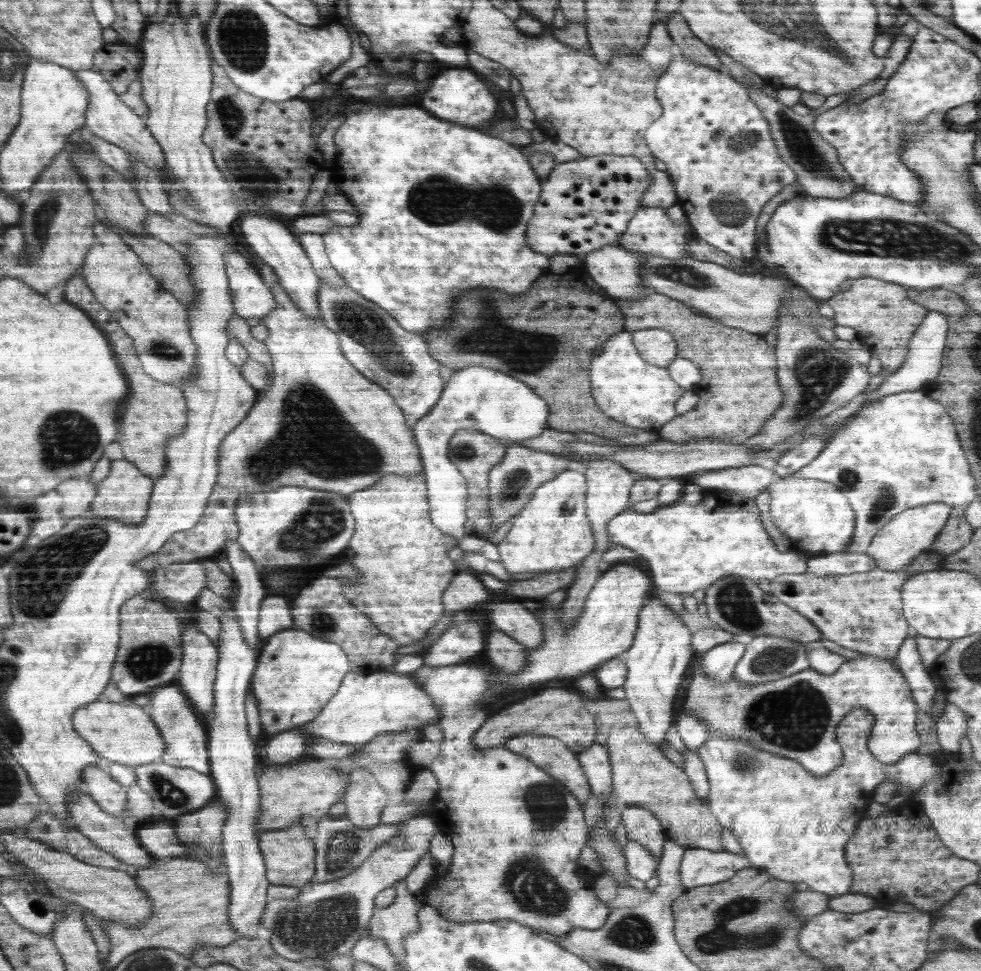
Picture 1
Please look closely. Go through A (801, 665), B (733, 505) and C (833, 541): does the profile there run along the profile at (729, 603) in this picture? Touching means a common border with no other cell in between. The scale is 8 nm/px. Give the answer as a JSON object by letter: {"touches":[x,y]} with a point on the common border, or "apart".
{"A":{"touches":[781,637]},"B":{"touches":[732,574]},"C":"apart"}

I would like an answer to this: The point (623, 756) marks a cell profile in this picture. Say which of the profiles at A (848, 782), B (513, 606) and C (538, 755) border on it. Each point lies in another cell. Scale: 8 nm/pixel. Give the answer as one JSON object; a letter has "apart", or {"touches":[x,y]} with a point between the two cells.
{"A":{"touches":[714,816]},"B":"apart","C":"apart"}

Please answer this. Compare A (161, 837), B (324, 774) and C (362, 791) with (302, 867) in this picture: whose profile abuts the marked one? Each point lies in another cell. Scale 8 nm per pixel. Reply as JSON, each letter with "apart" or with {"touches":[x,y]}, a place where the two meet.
{"A":"apart","B":{"touches":[283,827]},"C":"apart"}

